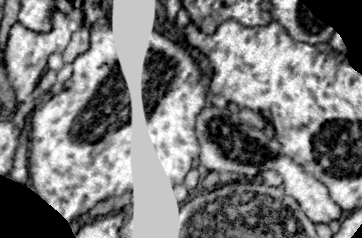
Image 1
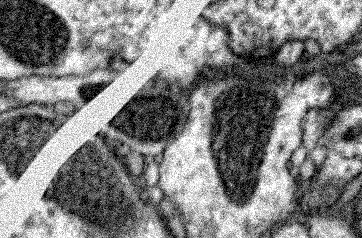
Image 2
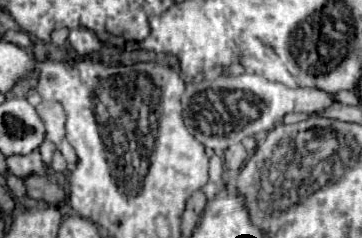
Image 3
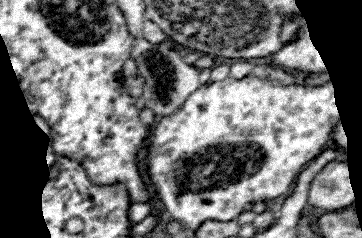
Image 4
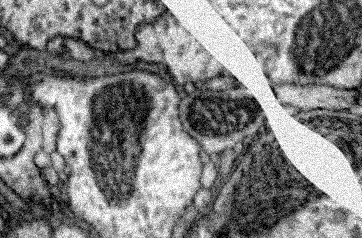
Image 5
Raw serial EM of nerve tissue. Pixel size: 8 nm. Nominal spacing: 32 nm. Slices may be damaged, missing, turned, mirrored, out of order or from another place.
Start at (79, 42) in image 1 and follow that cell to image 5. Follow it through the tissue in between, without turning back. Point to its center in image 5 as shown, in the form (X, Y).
(51, 123)

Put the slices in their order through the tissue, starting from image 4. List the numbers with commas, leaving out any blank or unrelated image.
4, 1, 5, 2, 3

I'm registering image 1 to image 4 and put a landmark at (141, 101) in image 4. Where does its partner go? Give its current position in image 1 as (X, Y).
(233, 111)

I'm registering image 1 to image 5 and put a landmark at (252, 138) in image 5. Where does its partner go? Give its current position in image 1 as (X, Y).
(245, 179)

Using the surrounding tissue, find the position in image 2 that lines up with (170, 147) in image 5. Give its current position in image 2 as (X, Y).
(188, 145)

